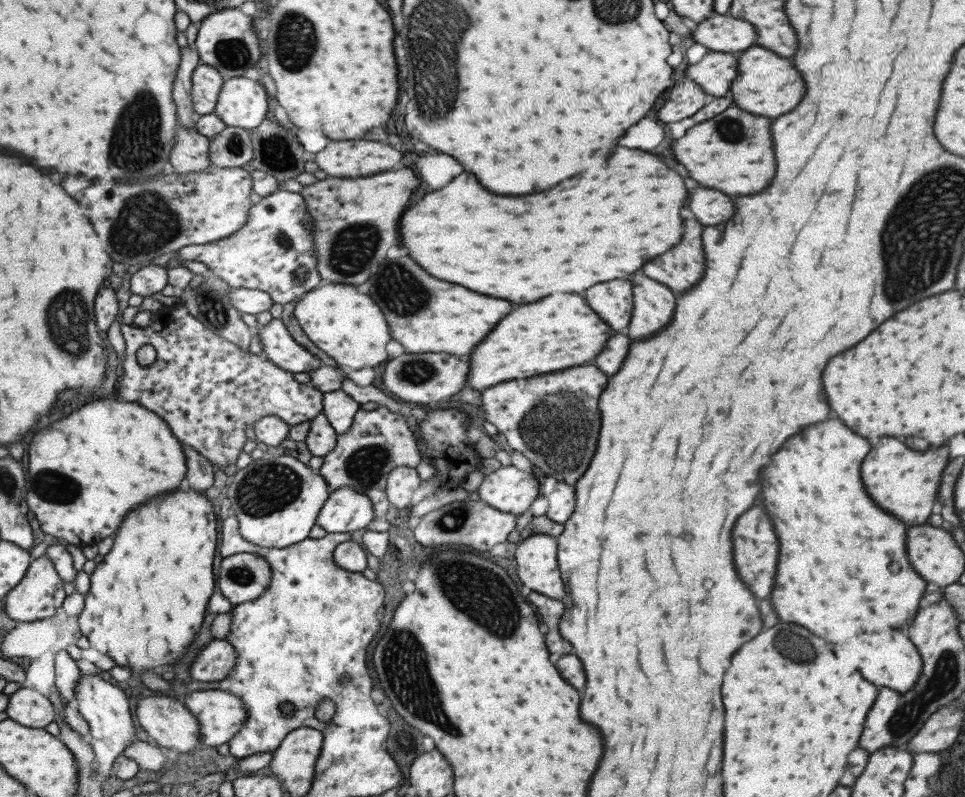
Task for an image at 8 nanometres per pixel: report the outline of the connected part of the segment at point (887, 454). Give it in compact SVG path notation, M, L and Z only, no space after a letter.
M879 438L865 460L861 462L861 482L871 500L887 514L901 520L905 526L923 524L931 512L937 496L937 482L947 462L947 450L937 448L929 452L913 452L895 438Z

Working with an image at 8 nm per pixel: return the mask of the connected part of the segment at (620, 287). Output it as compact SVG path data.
M611 280L605 284L595 284L585 292L587 306L611 326L611 330L621 330L627 326L633 300L631 300L631 284L627 280Z

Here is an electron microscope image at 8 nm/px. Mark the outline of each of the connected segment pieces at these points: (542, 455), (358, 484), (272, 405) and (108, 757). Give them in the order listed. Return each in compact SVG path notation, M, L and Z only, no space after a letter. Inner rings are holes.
M575 366L485 388L480 392L480 407L484 420L495 426L509 447L531 462L539 477L551 476L559 482L573 485L585 472L595 452L599 432L597 398L605 384L607 376L595 366Z
M376 407L365 411L358 409L353 415L349 430L336 436L335 446L322 457L319 474L327 483L327 492L343 486L356 489L371 502L374 518L382 518L389 504L384 491L385 479L396 466L415 468L421 459L413 435L405 424L404 415Z
M183 304L161 307L151 314L153 322L141 329L133 324L122 324L122 333L126 340L126 357L122 362L124 375L115 394L124 401L141 404L157 416L168 421L169 428L180 438L180 443L201 453L211 464L217 464L221 470L234 464L241 447L246 442L245 425L252 424L261 417L273 415L286 425L308 422L322 413L322 393L299 384L292 374L281 370L269 362L261 352L257 355L241 350L228 340L207 330L197 319L193 318ZM149 344L156 352L150 365L142 366L137 362L137 350Z
M98 672L91 676L82 675L76 691L77 702L75 705L89 723L89 740L98 758L99 776L102 780L109 780L113 776L111 770L114 770L117 758L123 755L124 750L137 740L135 737L137 736L137 730L135 730L135 724L133 724L129 698L121 688L103 680Z

